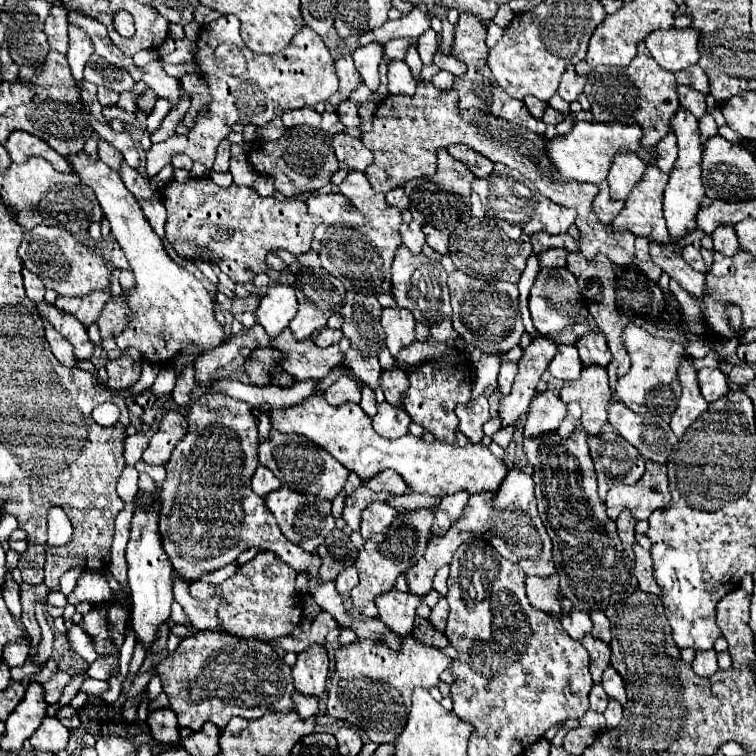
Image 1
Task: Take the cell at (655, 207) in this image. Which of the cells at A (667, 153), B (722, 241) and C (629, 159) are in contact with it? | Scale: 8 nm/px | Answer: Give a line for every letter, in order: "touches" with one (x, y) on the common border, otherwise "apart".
A: touches (660, 169)
B: apart
C: touches (638, 183)

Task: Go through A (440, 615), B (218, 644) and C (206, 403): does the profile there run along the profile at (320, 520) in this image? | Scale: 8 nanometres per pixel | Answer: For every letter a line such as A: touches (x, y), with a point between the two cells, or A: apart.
A: apart
B: apart
C: touches (284, 533)

